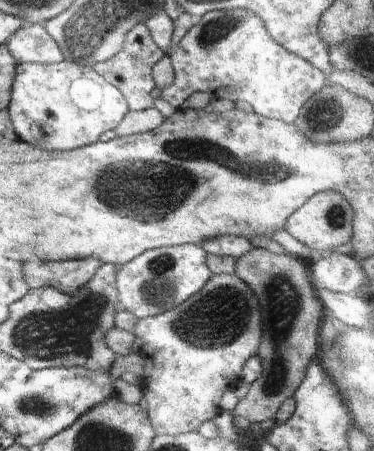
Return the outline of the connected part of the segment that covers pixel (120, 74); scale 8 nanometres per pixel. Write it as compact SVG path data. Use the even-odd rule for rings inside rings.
M139 23L127 33L120 54L110 58L108 62L98 62L94 66L94 70L107 82L112 82L112 85L122 92L129 111L144 111L155 107L151 94L156 84L151 69L156 62L159 62L165 56L166 54L154 43L145 24Z

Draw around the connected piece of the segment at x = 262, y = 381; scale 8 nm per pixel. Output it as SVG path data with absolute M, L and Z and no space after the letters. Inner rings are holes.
M256 248L242 256L236 264L236 276L260 302L262 336L257 356L262 364L261 376L252 384L244 400L238 402L234 414L251 421L275 419L282 402L293 397L305 380L308 366L320 347L320 320L323 305L310 284L309 268L294 256L276 254ZM278 334L284 334L282 338Z

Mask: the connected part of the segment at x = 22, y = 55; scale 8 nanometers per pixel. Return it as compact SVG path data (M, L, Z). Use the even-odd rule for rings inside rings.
M27 23L7 41L11 58L21 63L58 64L64 60L60 48L43 28L43 24Z

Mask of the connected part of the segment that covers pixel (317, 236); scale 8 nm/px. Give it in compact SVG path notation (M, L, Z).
M326 190L326 192L318 192L314 194L310 200L306 200L288 220L286 230L302 244L306 244L307 248L335 248L341 247L342 244L351 242L353 232L353 209L346 202L346 198L338 192Z

